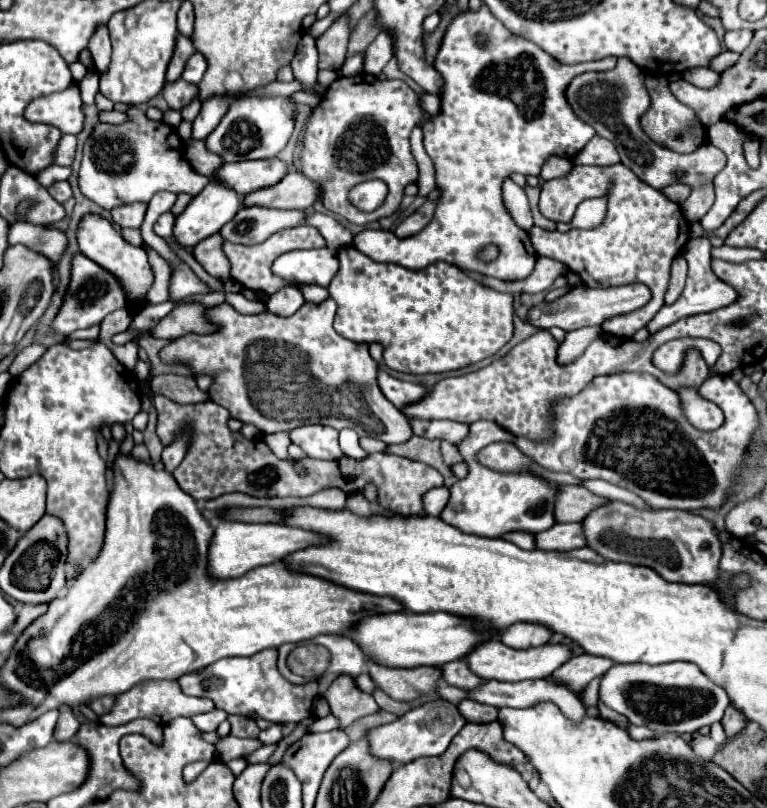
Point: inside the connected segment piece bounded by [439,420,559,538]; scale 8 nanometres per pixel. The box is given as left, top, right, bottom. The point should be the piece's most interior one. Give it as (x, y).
(489, 503)

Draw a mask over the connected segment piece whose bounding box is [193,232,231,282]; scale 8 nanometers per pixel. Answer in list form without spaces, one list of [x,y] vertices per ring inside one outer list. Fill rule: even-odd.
[[[215,232],[213,236],[205,238],[203,242],[199,242],[193,250],[195,254],[195,260],[199,260],[199,264],[215,278],[219,278],[221,282],[227,282],[231,276],[229,276],[229,262],[221,250],[221,234]]]

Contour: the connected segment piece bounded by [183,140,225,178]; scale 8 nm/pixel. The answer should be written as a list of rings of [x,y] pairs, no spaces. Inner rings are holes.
[[[187,140],[183,144],[183,148],[185,148],[185,156],[187,156],[189,164],[195,168],[195,172],[199,172],[207,178],[213,178],[219,172],[219,168],[225,164],[217,154],[207,150],[207,146],[203,142]]]

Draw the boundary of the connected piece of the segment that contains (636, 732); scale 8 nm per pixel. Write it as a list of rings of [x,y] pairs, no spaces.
[[[629,724],[627,732],[629,732],[629,736],[635,738],[635,740],[647,740],[647,738],[655,738],[655,736],[657,736],[657,732],[653,732],[653,730],[649,730],[649,728],[633,726],[633,724]]]

